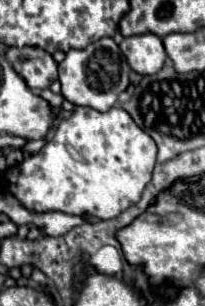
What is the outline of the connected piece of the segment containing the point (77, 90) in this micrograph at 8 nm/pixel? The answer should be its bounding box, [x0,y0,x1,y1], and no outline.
[59,37,131,111]

